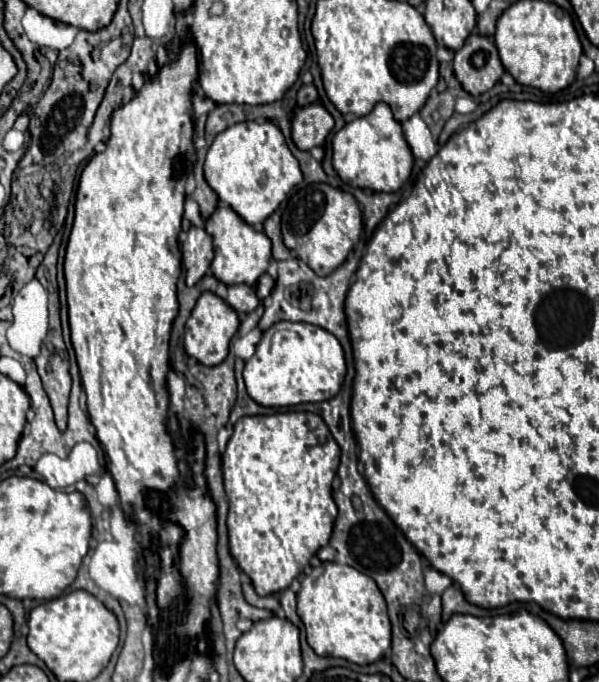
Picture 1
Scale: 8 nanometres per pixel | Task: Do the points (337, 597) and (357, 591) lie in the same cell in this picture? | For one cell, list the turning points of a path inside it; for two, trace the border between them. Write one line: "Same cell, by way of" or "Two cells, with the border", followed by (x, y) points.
Same cell, by way of (347, 596)

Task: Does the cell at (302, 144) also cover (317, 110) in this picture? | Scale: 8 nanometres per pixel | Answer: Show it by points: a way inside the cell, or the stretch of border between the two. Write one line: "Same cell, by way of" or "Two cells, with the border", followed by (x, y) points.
Same cell, by way of (298, 134), (300, 117)

